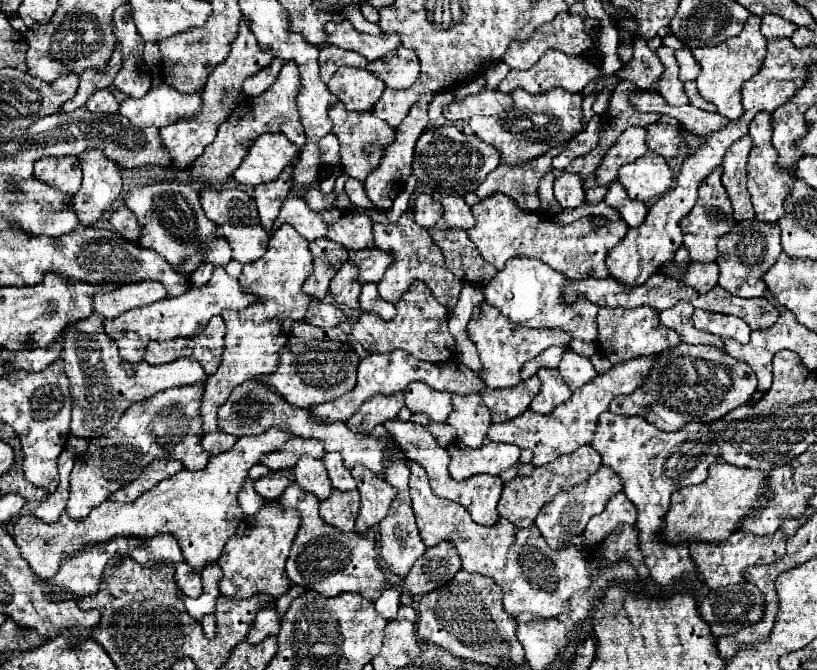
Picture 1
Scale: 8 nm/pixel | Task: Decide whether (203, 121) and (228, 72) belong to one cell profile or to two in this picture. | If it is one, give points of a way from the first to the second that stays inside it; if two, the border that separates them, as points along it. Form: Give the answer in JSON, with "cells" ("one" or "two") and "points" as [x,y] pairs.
{"cells":"one","points":[[215,96]]}

